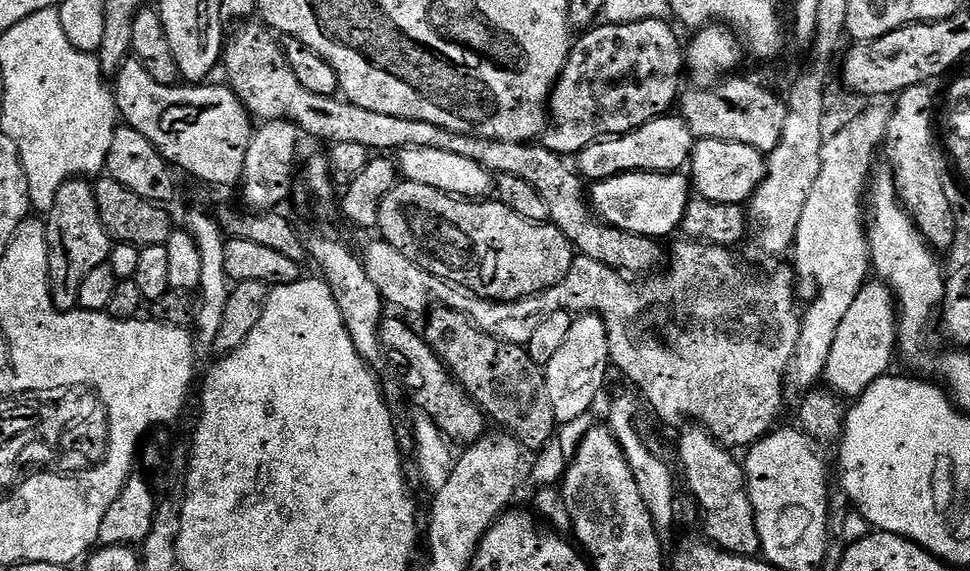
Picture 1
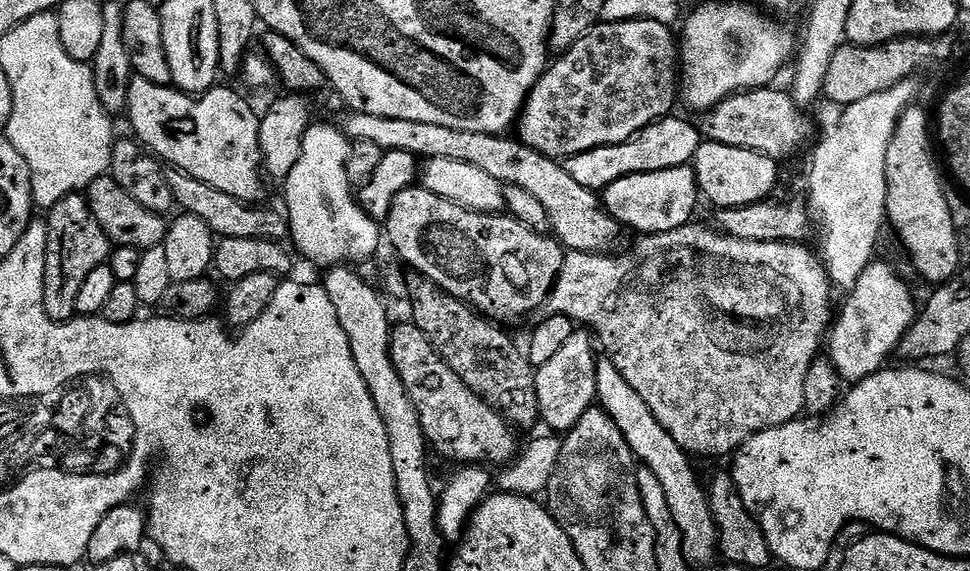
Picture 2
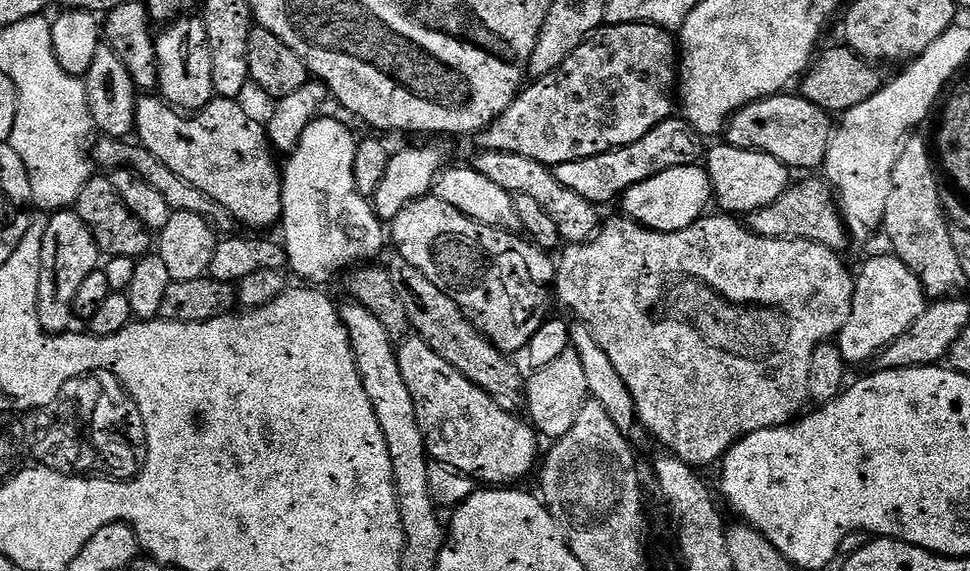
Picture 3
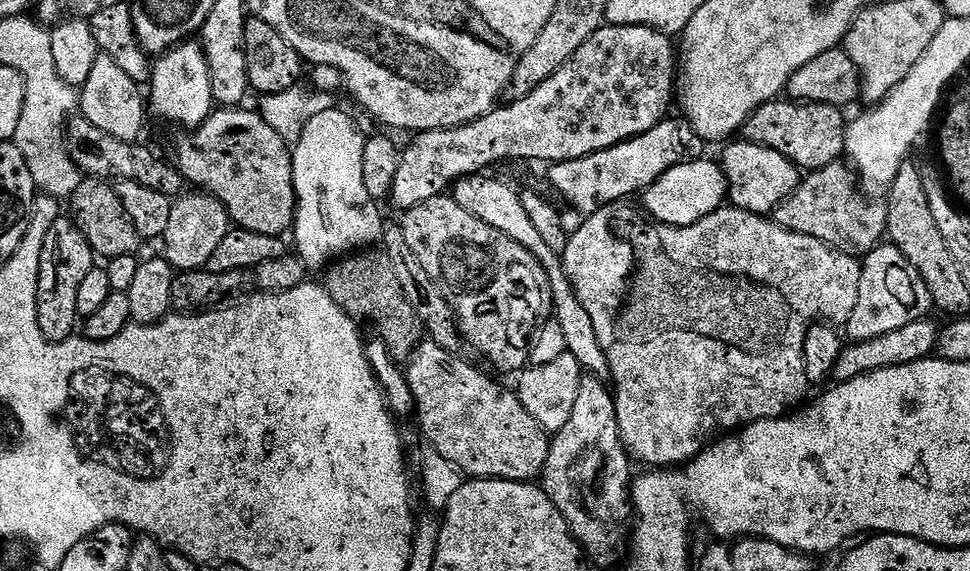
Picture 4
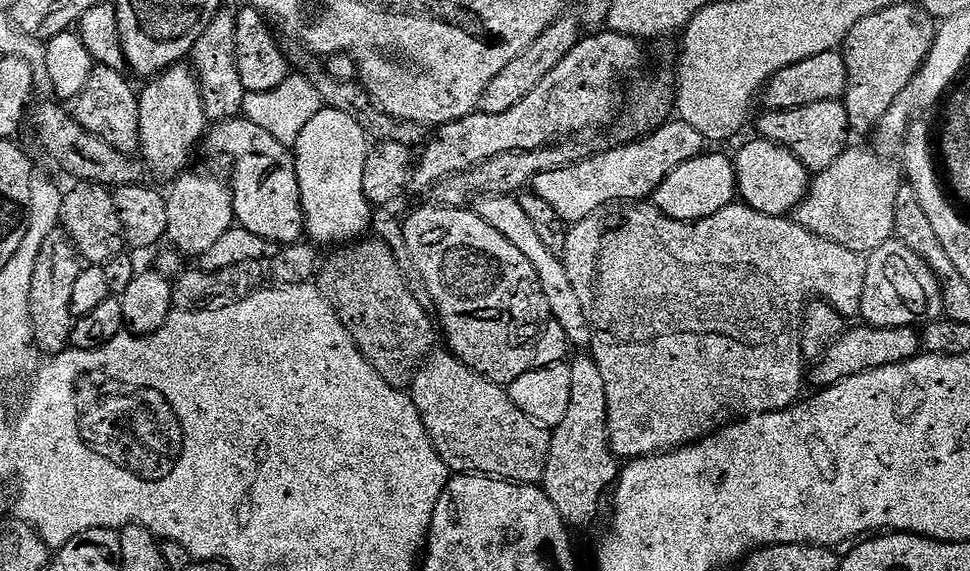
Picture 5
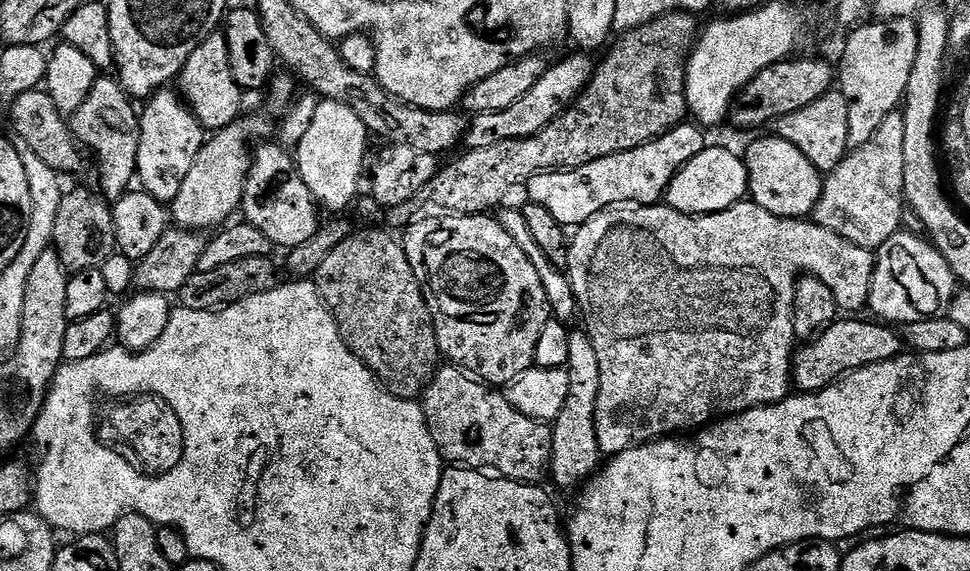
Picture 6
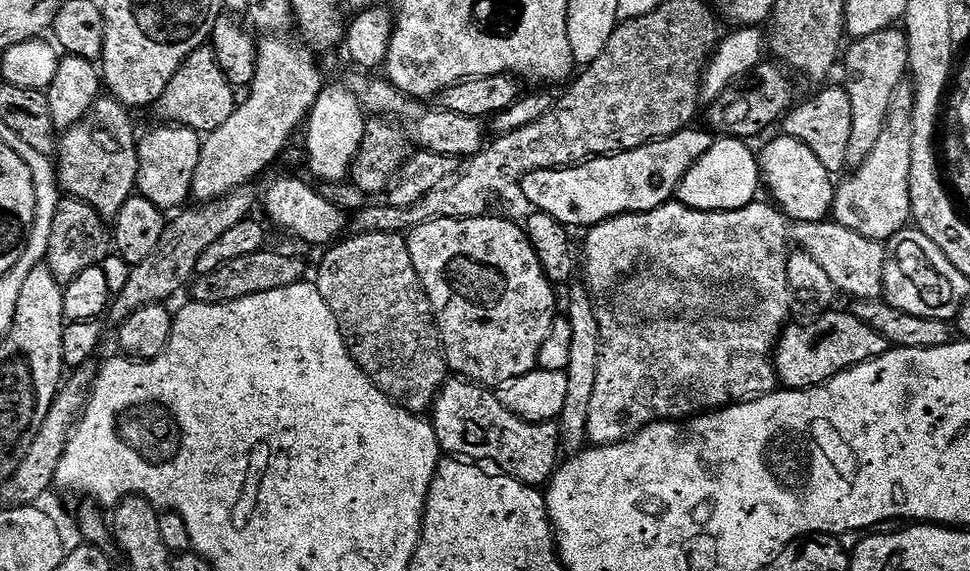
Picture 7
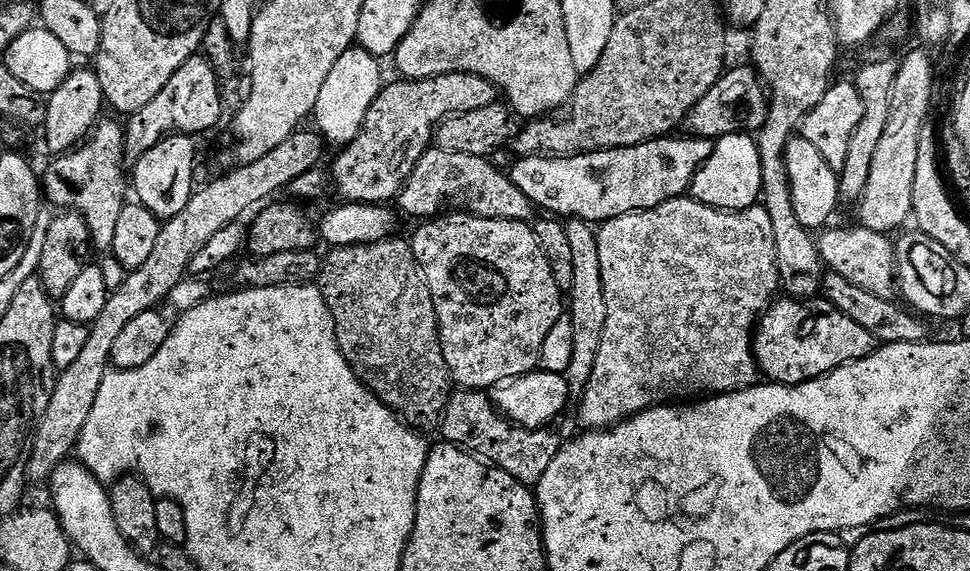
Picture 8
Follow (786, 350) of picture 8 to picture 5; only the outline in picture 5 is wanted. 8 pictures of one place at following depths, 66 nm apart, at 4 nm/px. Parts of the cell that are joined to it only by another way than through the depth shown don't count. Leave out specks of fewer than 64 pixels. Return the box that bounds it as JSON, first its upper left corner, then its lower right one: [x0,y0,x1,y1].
[810,326,921,390]

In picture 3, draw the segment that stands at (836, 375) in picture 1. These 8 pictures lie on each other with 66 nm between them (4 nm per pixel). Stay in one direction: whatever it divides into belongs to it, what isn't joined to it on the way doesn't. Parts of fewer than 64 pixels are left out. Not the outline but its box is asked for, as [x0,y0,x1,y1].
[838,254,926,365]

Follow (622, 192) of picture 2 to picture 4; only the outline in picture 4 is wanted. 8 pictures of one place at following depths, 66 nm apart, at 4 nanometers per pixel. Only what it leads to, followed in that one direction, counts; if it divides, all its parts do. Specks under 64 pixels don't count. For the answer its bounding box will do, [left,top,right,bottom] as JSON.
[642,158,728,228]

